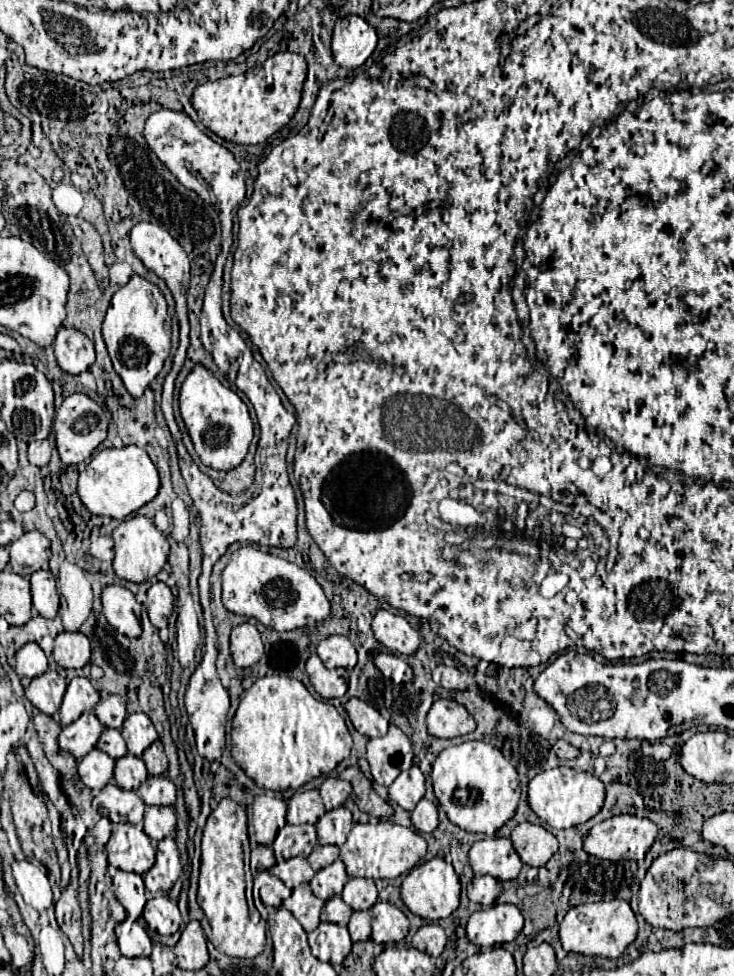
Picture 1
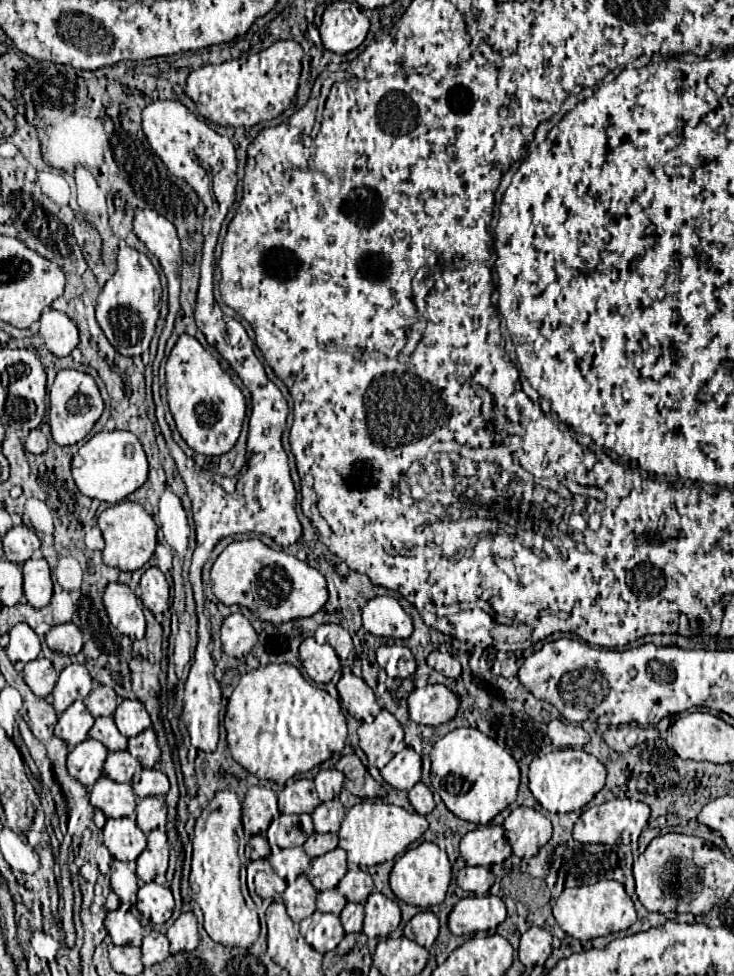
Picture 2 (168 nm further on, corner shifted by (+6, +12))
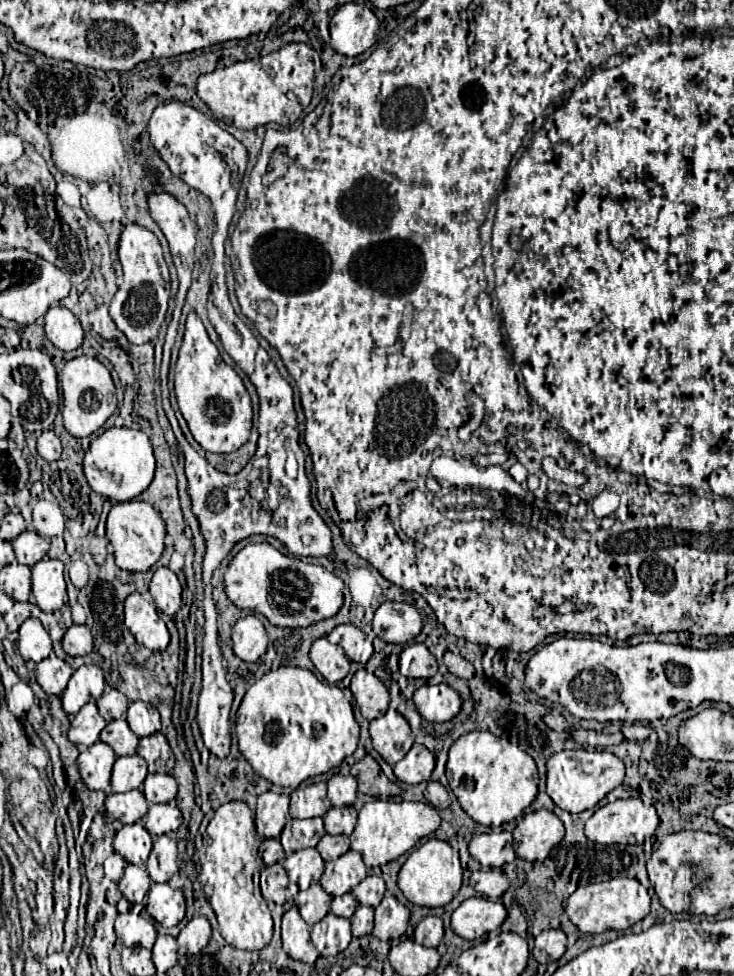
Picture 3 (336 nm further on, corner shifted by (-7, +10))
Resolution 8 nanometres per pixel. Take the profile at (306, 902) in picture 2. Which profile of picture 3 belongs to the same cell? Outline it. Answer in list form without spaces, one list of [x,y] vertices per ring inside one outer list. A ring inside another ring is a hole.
[[[314,881],[306,891],[300,891],[300,893],[294,897],[294,903],[296,903],[296,907],[300,909],[302,919],[304,919],[308,925],[314,925],[314,923],[318,923],[318,921],[330,911],[332,897],[322,889],[320,883]]]

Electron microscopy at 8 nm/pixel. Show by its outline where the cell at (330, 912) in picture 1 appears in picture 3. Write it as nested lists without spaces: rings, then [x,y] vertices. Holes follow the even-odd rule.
[[[352,893],[332,899],[332,913],[338,917],[352,917],[356,907],[358,907],[358,901],[352,897]]]

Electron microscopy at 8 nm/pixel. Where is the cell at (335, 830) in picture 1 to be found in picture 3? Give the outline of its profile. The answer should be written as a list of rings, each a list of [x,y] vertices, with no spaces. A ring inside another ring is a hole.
[[[332,807],[324,815],[324,827],[330,835],[350,835],[356,827],[358,813],[354,807]]]

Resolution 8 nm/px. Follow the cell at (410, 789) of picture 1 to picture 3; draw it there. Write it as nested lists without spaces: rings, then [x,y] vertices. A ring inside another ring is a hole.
[[[416,743],[408,751],[408,755],[394,765],[394,775],[408,785],[428,781],[432,771],[434,771],[434,755],[424,745]]]

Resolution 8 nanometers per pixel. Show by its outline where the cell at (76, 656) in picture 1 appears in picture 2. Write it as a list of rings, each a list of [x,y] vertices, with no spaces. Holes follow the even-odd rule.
[[[63,623],[63,625],[55,625],[49,633],[47,633],[47,647],[61,653],[61,655],[75,655],[81,651],[83,647],[83,637],[79,627],[75,627],[75,623]]]

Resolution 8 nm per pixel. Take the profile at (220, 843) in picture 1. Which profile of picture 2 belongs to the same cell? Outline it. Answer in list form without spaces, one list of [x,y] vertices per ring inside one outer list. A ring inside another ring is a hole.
[[[219,791],[203,809],[193,833],[193,861],[189,875],[191,897],[203,911],[203,927],[207,935],[225,947],[249,947],[259,937],[259,917],[246,883],[249,860],[244,852],[247,843],[244,826],[243,802],[241,807],[235,793]]]

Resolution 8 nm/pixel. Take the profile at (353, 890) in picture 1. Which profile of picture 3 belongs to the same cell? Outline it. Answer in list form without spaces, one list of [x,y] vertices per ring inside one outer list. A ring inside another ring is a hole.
[[[368,875],[364,881],[360,881],[358,887],[352,889],[352,895],[358,899],[360,905],[368,905],[368,907],[376,907],[382,897],[384,897],[384,879],[376,877],[376,875]]]

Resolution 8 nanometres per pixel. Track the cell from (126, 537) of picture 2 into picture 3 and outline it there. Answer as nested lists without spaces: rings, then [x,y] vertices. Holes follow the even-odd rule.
[[[126,501],[116,503],[106,521],[106,537],[114,547],[116,565],[126,571],[148,571],[164,551],[164,537],[166,537],[166,523],[162,521],[160,513],[146,501]]]

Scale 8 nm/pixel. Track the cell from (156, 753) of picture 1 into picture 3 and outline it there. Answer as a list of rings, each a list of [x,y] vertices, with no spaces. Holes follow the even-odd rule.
[[[162,733],[142,737],[138,755],[146,759],[148,773],[172,773],[174,769],[174,753]]]

